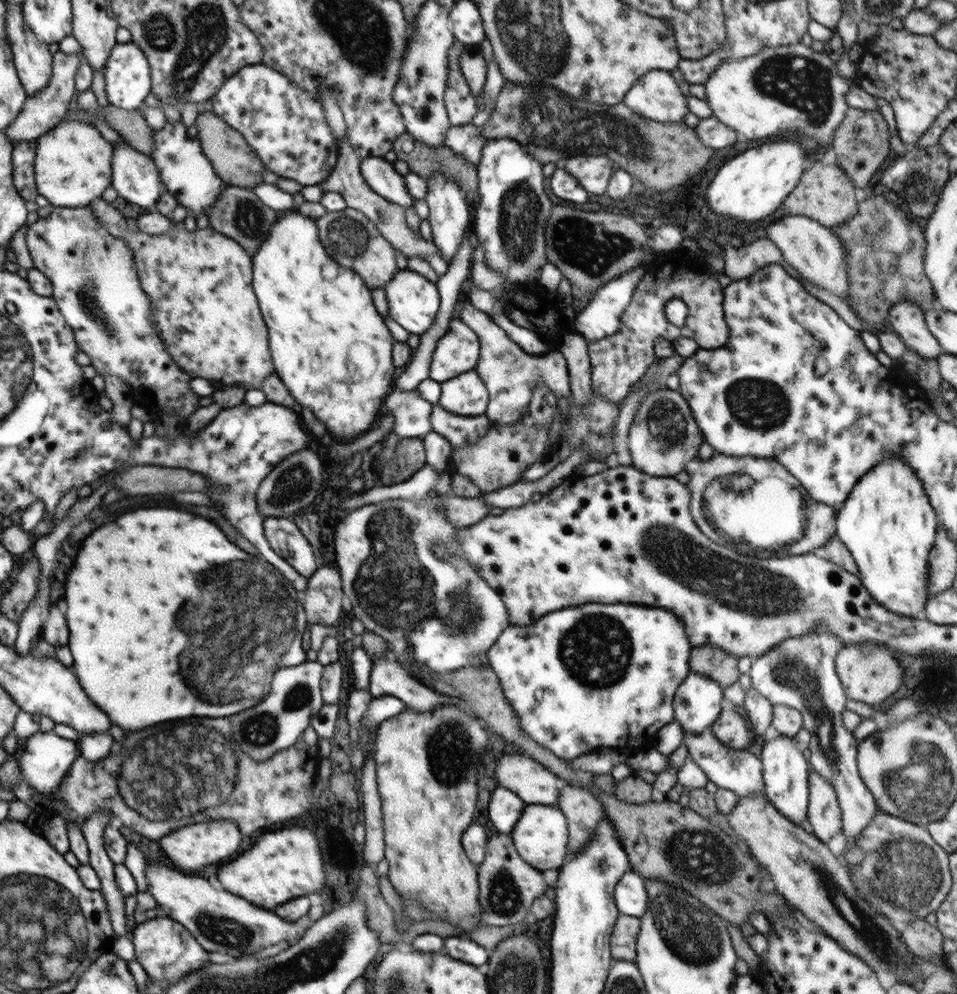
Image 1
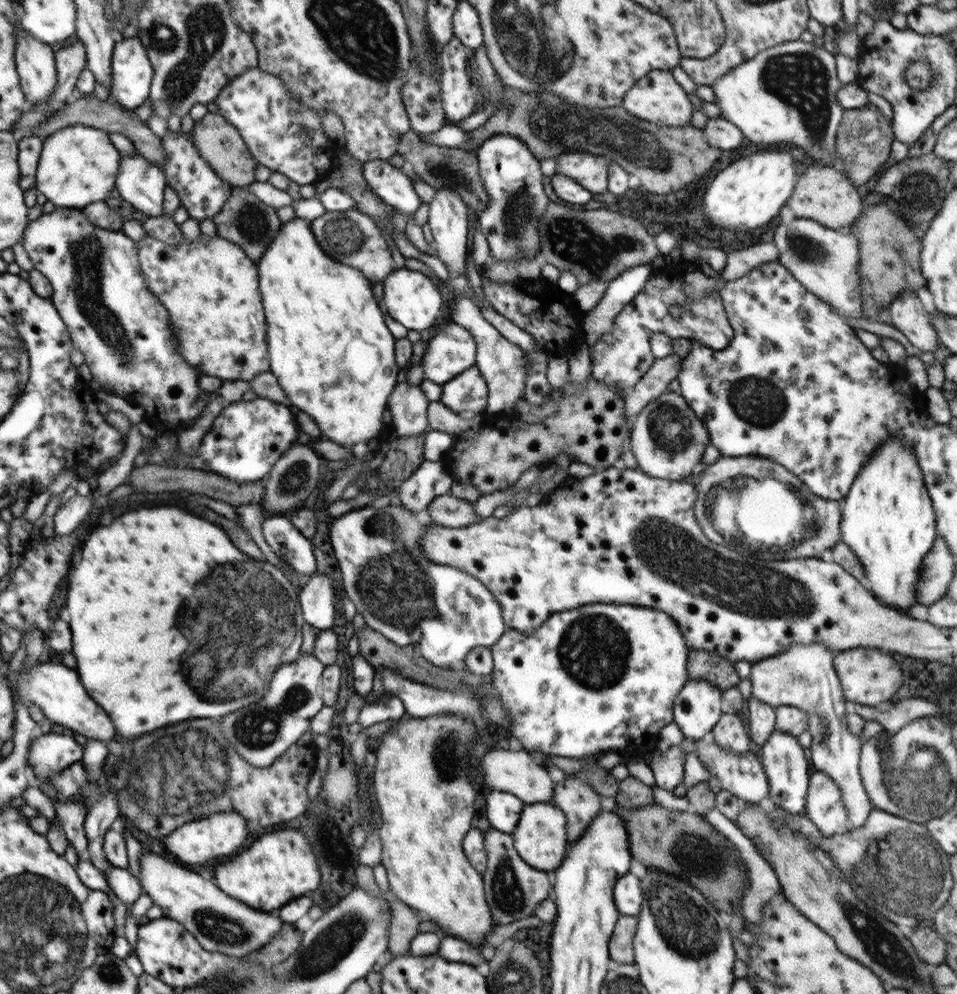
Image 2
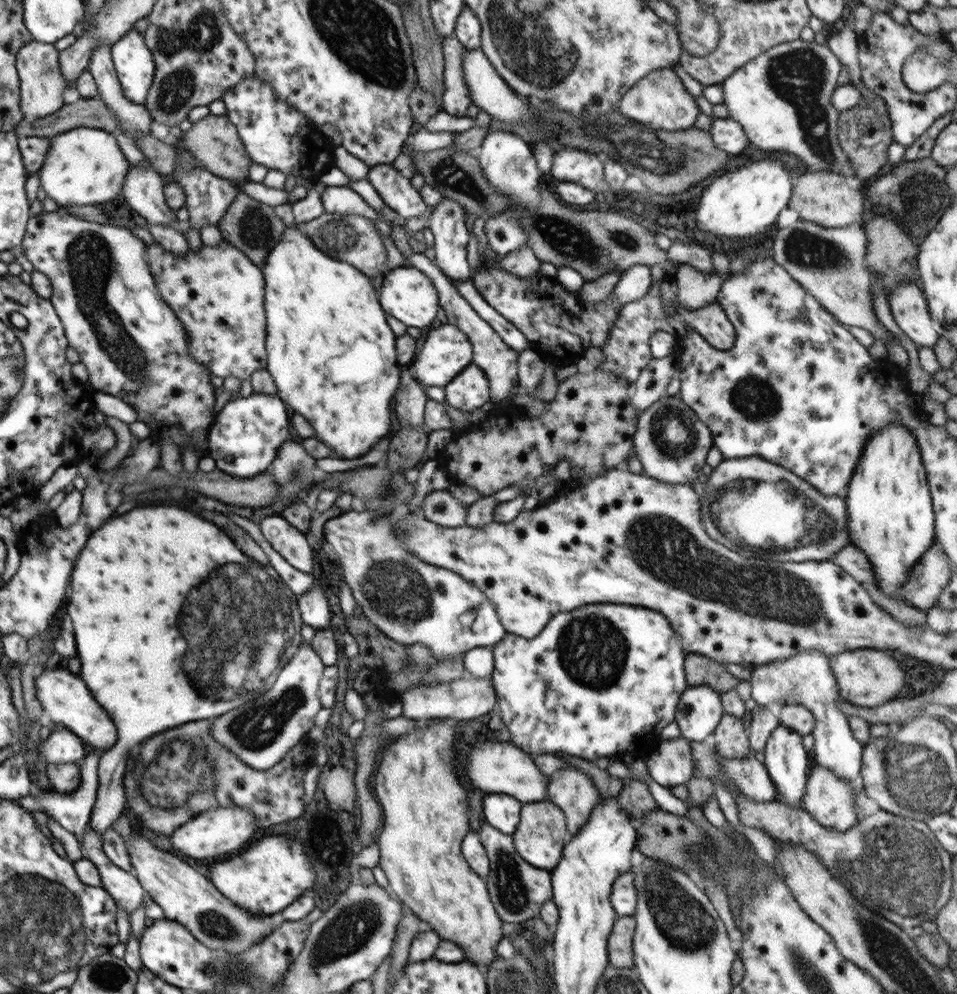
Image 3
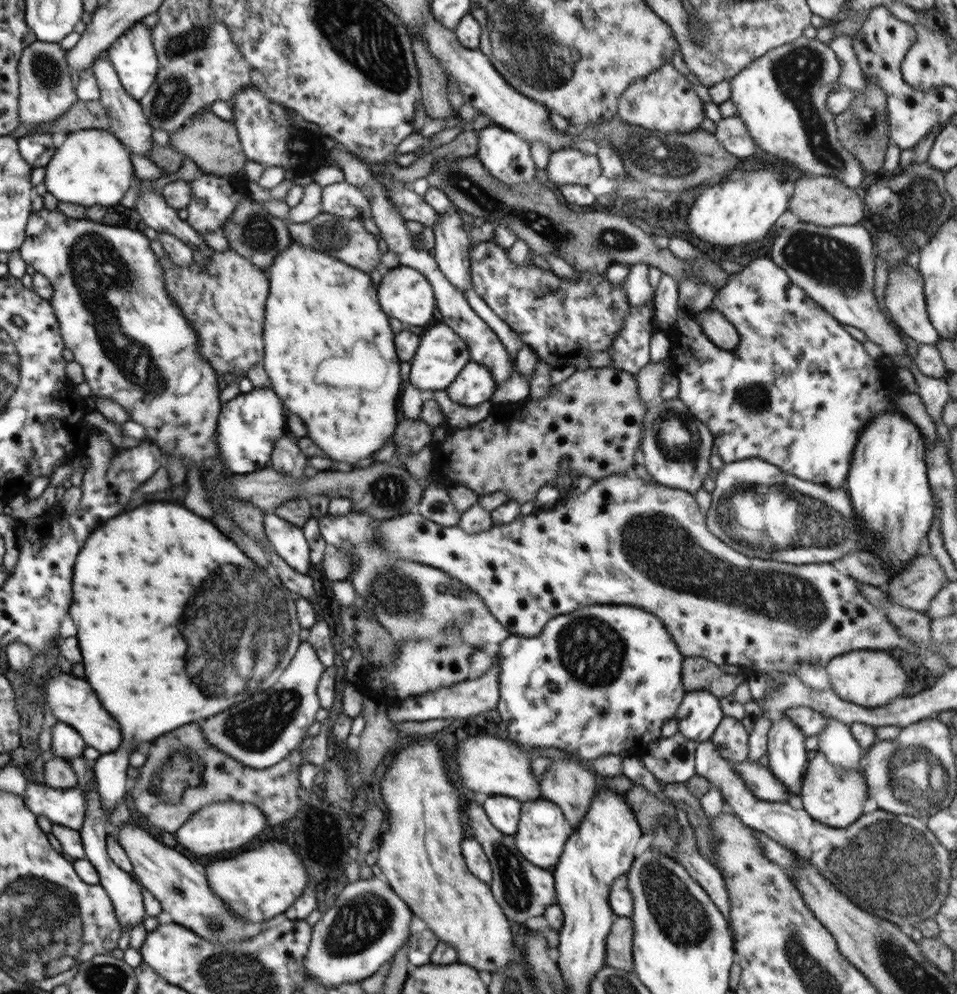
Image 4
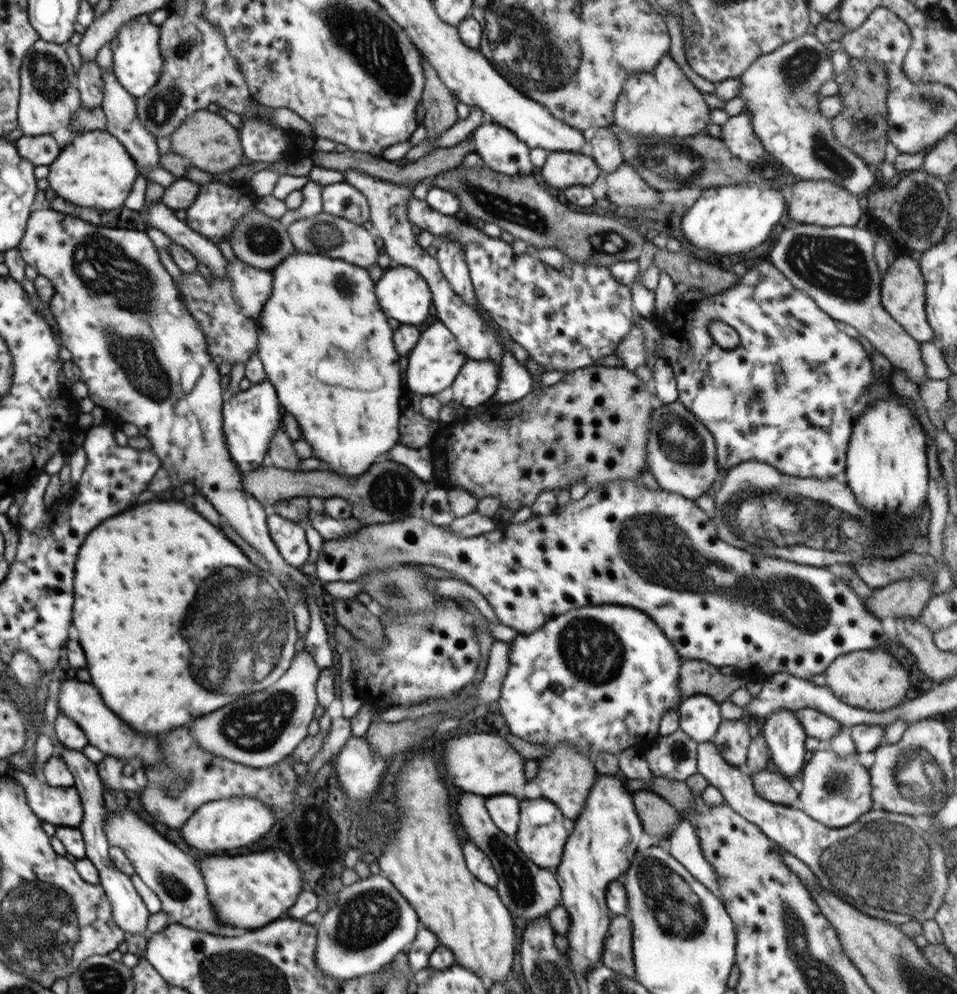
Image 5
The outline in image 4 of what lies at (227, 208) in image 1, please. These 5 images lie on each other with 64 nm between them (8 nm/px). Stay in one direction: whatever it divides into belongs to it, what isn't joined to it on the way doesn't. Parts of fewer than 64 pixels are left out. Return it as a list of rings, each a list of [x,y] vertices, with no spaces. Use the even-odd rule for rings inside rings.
[[[245,197],[239,202],[236,210],[230,215],[222,229],[229,242],[229,249],[264,270],[272,266],[274,258],[291,243],[292,238],[289,235],[287,225],[284,220],[272,216],[260,202]]]

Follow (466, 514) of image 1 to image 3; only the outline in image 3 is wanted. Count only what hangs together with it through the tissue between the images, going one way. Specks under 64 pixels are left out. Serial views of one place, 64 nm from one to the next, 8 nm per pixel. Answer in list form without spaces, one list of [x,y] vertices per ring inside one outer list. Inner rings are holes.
[[[434,490],[428,494],[421,504],[422,512],[429,522],[447,528],[466,525],[468,510],[447,491]]]

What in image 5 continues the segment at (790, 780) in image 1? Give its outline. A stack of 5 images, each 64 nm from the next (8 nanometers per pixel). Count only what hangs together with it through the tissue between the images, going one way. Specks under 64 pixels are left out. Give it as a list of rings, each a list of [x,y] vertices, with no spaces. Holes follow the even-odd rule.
[[[780,709],[764,718],[764,739],[769,750],[771,769],[792,779],[807,763],[807,736],[795,711]]]

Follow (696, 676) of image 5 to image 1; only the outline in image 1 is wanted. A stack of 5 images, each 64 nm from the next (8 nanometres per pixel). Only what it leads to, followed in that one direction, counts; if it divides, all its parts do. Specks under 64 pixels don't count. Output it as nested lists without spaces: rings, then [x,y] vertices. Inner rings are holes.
[[[707,644],[691,648],[689,667],[691,671],[715,680],[721,687],[727,687],[738,681],[737,659],[729,652]]]

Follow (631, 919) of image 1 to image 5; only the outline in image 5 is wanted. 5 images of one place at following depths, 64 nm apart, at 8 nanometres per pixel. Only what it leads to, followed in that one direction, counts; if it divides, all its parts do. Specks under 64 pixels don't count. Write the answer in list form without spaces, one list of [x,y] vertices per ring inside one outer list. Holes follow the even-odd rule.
[[[615,915],[611,918],[604,940],[601,966],[624,977],[635,978],[633,931],[631,920],[626,915]]]

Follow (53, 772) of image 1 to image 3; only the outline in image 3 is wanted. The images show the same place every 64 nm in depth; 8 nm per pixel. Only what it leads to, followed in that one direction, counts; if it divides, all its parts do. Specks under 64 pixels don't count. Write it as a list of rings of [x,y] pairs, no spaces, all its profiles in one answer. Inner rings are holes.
[[[57,725],[47,740],[41,742],[39,753],[44,762],[55,765],[82,761],[86,756],[84,750],[83,739],[66,727]]]

